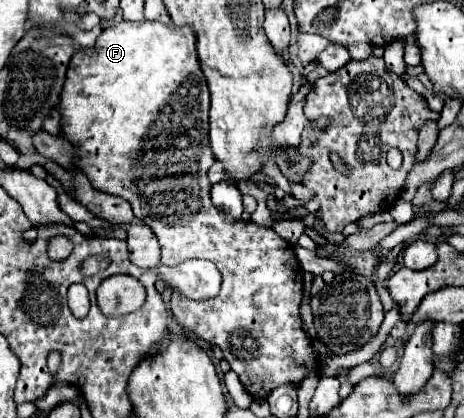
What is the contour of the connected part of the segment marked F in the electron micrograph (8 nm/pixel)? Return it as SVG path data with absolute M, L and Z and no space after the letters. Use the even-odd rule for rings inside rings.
M158 21L114 23L102 31L94 47L74 53L58 107L62 115L62 135L76 147L76 169L88 177L94 189L118 195L132 205L134 215L158 237L162 265L206 259L216 263L222 273L220 293L210 301L190 301L180 293L172 293L170 307L184 327L184 333L220 347L224 359L254 401L264 401L270 391L284 383L300 385L314 369L320 371L322 361L318 353L314 357L312 339L302 329L300 303L304 295L304 269L300 269L292 245L268 227L222 215L210 199L212 183L208 181L208 169L216 161L208 139L210 93L198 63L194 33L186 27L172 27Z

